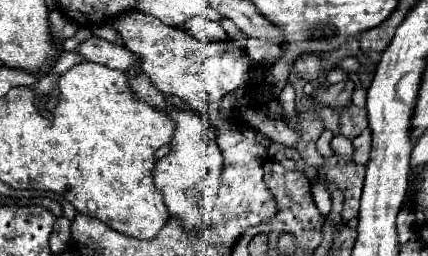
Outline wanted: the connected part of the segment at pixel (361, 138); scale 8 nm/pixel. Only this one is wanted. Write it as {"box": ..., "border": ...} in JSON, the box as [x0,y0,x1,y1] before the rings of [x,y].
{"box":[352,129,372,165],"border":[[[370,129],[362,131],[354,141],[354,155],[352,155],[352,161],[356,165],[366,165],[368,163],[368,157],[370,157],[370,151],[372,151],[372,133]]]}

